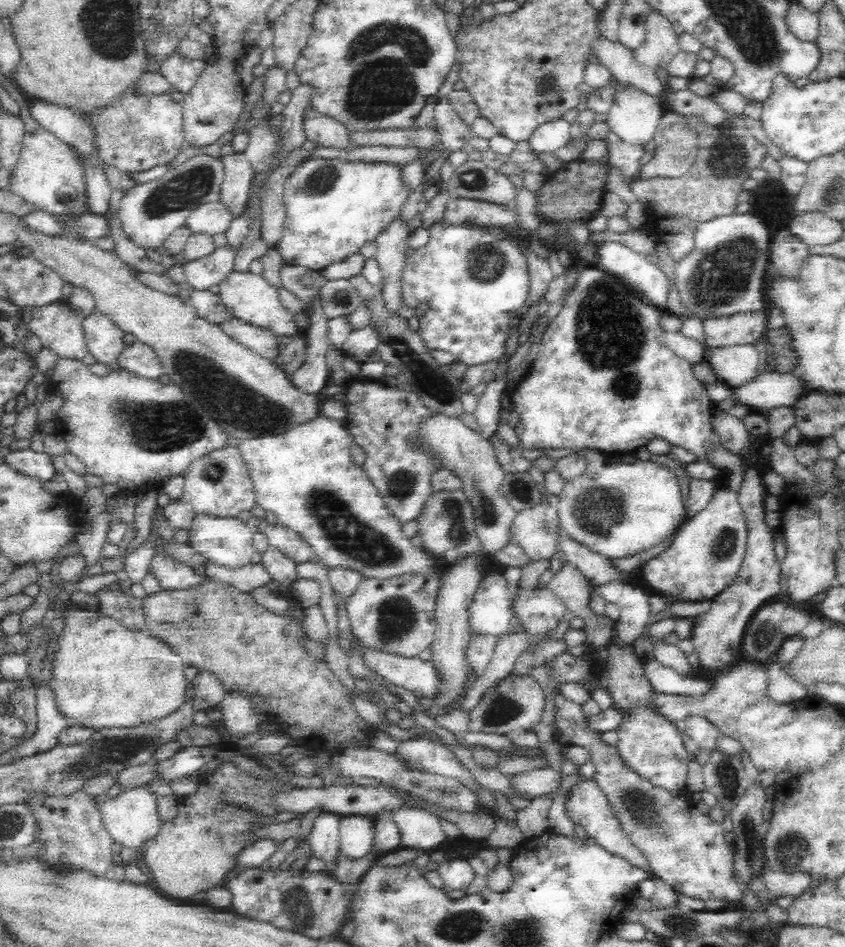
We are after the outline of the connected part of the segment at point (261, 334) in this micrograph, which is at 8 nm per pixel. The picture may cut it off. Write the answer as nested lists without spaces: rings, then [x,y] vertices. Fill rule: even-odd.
[[[234,317],[220,319],[215,325],[224,334],[234,337],[238,342],[254,349],[254,352],[268,357],[272,362],[276,362],[274,358],[276,358],[275,346],[278,338],[269,334],[269,332],[259,330],[259,328]]]

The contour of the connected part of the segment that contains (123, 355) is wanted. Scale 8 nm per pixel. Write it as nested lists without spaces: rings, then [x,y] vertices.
[[[138,339],[128,346],[124,345],[115,361],[120,367],[147,379],[158,378],[160,374],[164,373],[163,364],[154,349]]]

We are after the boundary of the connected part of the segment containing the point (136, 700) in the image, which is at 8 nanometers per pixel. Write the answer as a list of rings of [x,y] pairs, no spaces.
[[[70,609],[63,621],[62,634],[60,635],[60,640],[57,642],[57,649],[55,650],[51,665],[49,666],[49,684],[52,688],[56,708],[62,716],[65,716],[68,724],[82,725],[94,730],[112,727],[129,727],[141,723],[142,721],[164,716],[165,714],[176,710],[176,708],[186,700],[187,697],[185,694],[188,682],[184,675],[185,666],[186,664],[184,664],[181,656],[172,652],[169,645],[154,634],[129,629],[126,625],[123,625],[120,621],[114,619],[114,617],[107,615],[102,610],[92,611]]]

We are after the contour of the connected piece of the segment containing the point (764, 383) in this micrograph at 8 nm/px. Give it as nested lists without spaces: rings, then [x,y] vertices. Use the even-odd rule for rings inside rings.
[[[765,370],[763,373],[758,373],[753,376],[749,381],[737,387],[730,387],[723,383],[708,384],[706,385],[707,393],[710,401],[716,404],[718,401],[725,400],[726,398],[732,398],[738,404],[742,404],[755,409],[756,411],[763,413],[774,406],[793,406],[796,400],[803,395],[799,390],[799,384],[797,380],[788,373],[774,372]]]

